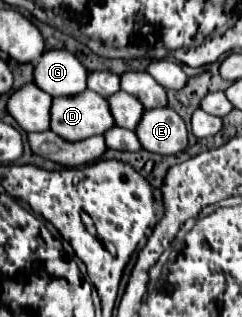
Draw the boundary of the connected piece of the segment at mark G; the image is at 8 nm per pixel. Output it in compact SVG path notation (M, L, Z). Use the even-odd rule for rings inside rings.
M45 50L39 60L33 60L33 82L51 96L71 96L87 88L87 70L67 50Z

